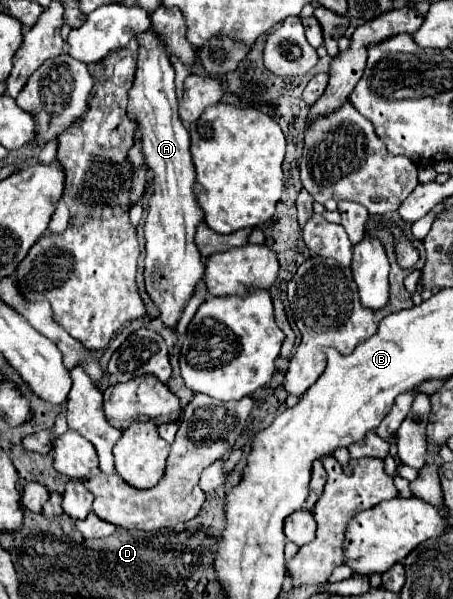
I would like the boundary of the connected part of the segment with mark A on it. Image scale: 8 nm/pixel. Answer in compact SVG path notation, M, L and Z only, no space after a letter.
M145 32L139 38L139 58L137 58L137 76L135 84L129 92L129 118L135 118L139 128L141 128L141 140L143 140L143 154L145 154L145 164L149 170L153 170L153 196L149 198L149 214L145 220L145 246L147 246L147 256L145 256L145 288L153 302L157 304L161 312L163 324L169 328L175 328L183 308L191 300L197 282L203 278L205 266L201 262L201 254L195 244L195 230L197 224L203 220L203 210L195 198L195 172L193 172L193 162L189 156L189 132L181 124L179 112L177 112L177 98L175 98L175 70L169 62L169 56L161 44L161 40L153 32Z

